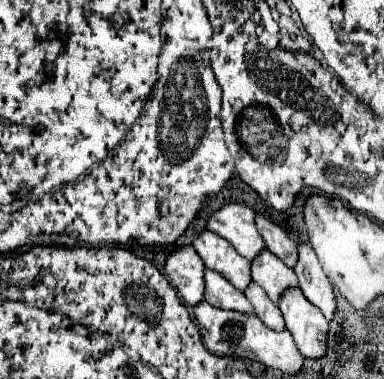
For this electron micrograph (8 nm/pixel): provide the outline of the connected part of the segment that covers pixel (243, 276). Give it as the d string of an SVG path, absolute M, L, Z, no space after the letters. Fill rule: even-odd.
M203 230L195 240L193 248L201 256L207 268L221 272L235 288L245 290L251 282L251 262L241 258L241 254L235 252L235 248L223 240L221 236L215 236L211 230Z

